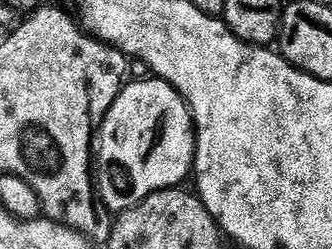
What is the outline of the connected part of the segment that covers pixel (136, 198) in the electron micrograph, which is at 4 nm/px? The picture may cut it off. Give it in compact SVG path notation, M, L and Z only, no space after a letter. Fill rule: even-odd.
M157 77L139 78L123 86L112 109L100 119L100 134L96 139L96 195L101 206L113 213L132 209L152 193L177 188L191 174L194 165L194 119L190 108L171 83Z

